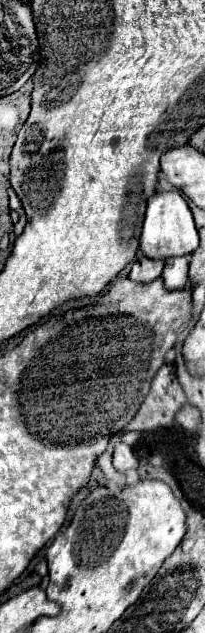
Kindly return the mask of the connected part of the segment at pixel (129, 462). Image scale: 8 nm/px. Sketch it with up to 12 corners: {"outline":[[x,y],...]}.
{"outline":[[119,441],[113,465],[121,473],[137,469],[133,449]]}

